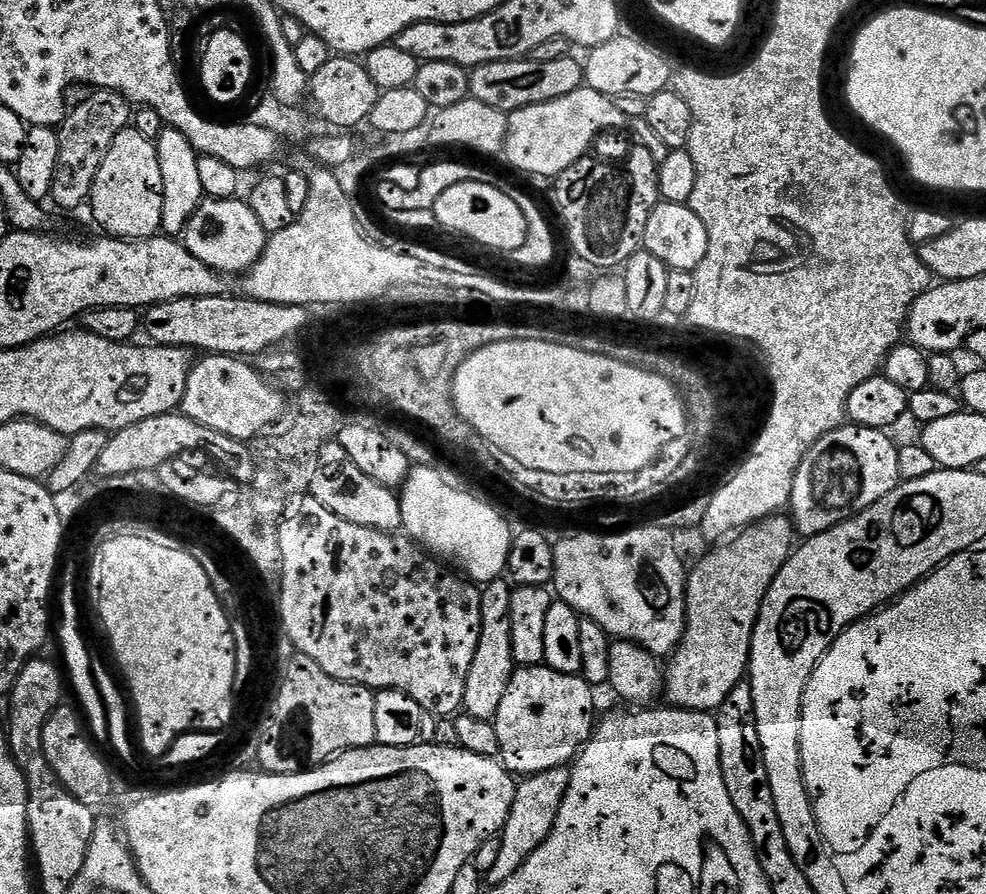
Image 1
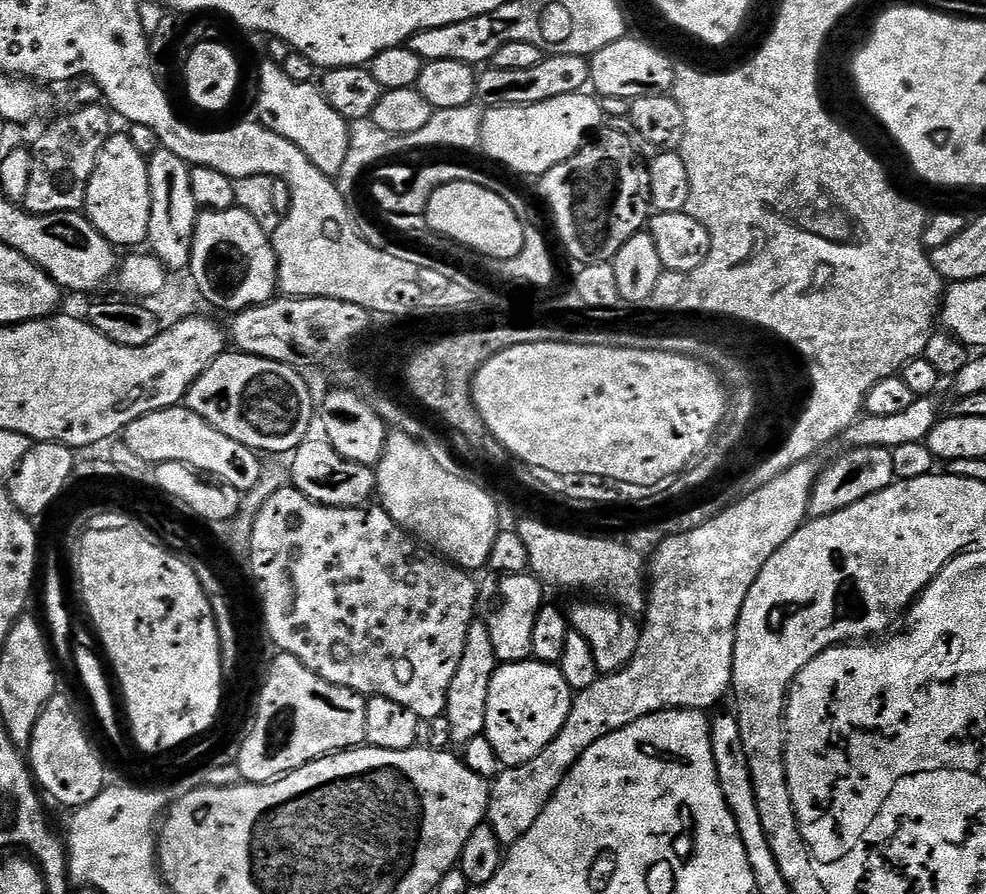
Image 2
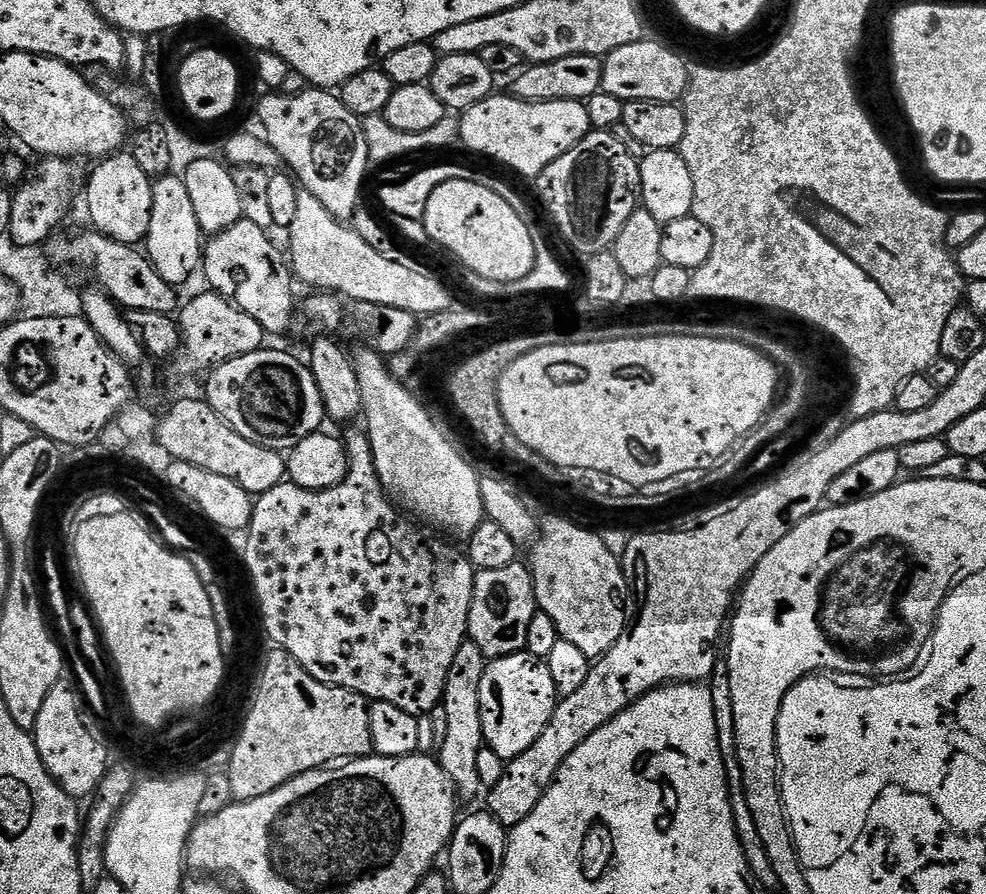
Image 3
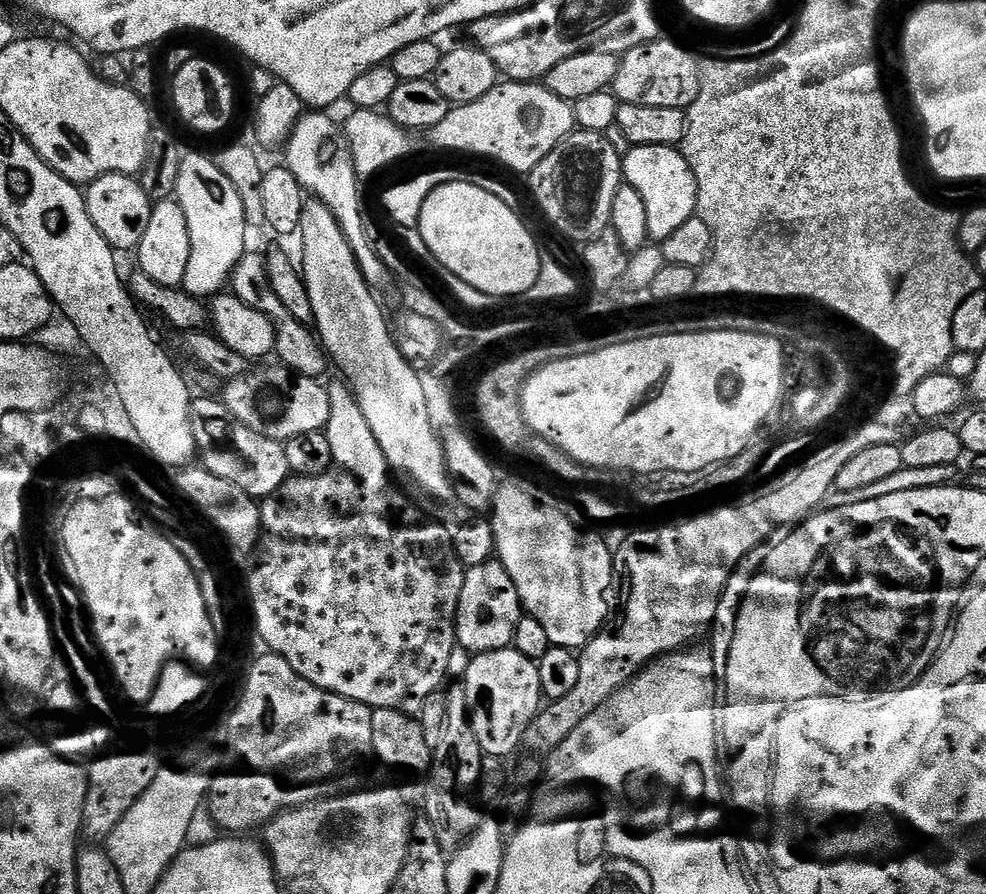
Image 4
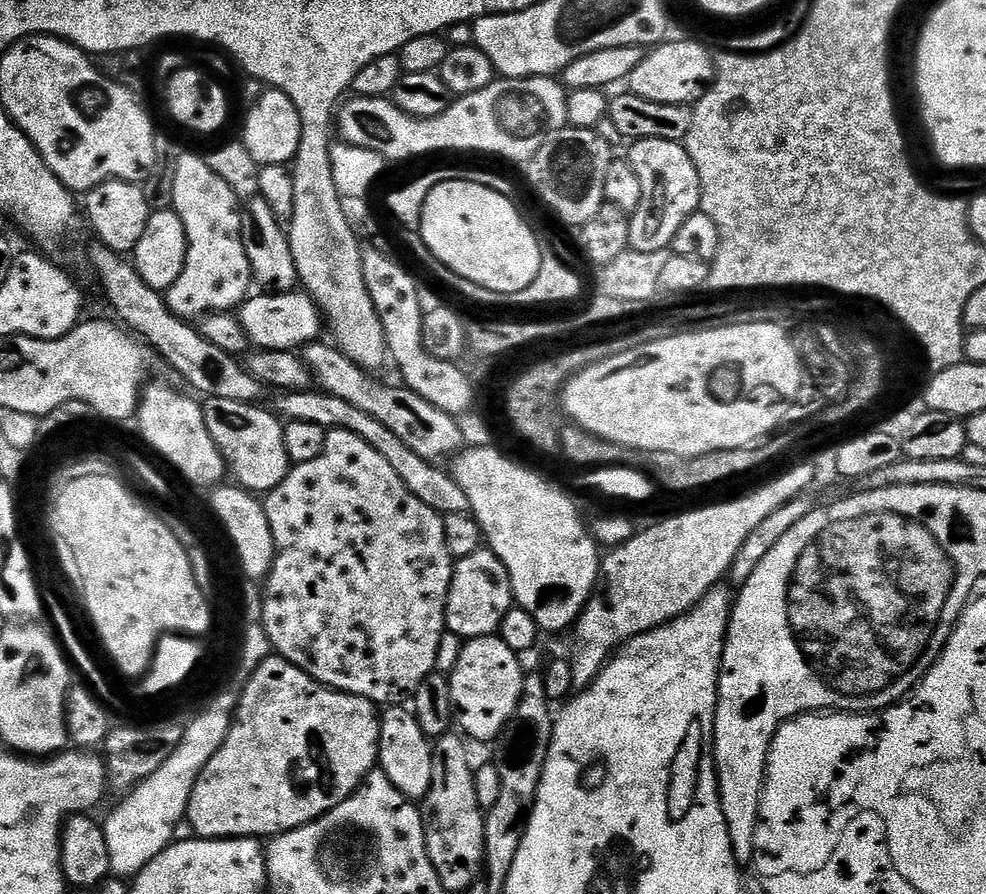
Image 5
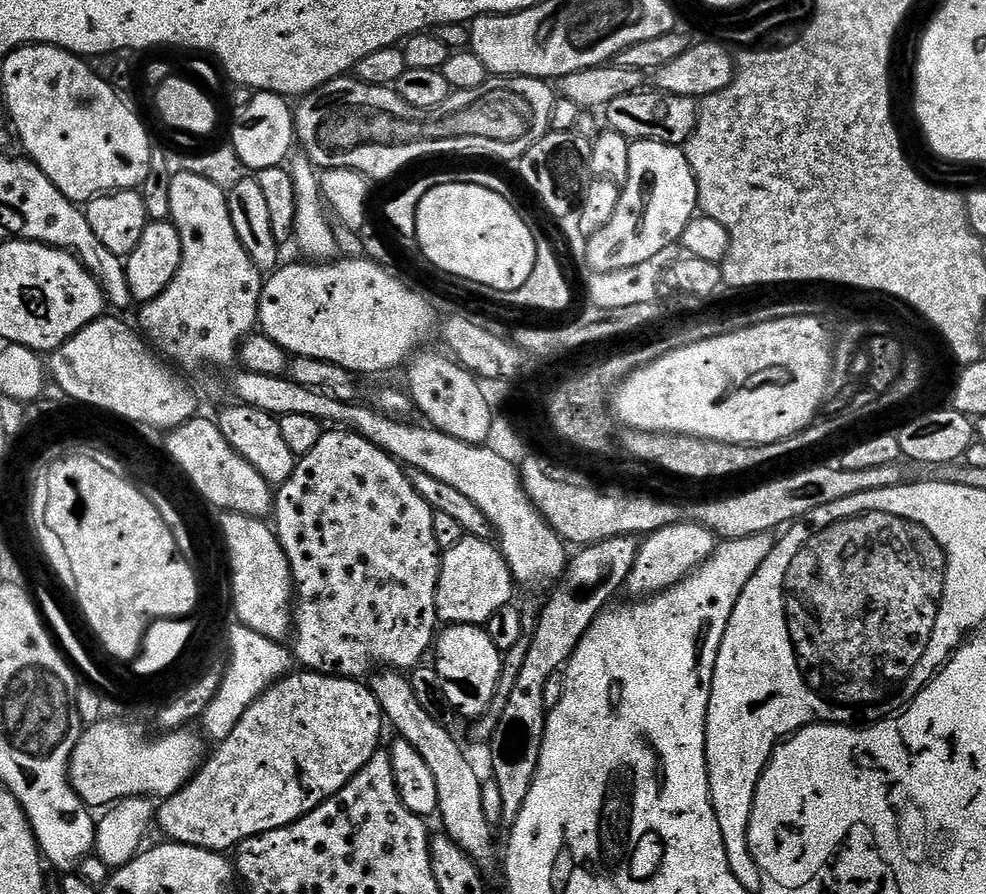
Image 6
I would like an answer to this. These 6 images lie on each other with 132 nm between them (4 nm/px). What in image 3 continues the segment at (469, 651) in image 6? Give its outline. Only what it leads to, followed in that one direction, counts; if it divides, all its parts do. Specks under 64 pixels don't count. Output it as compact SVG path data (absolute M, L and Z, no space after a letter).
M525 650L493 659L485 667L480 683L480 717L484 731L484 744L505 762L526 754L526 750L530 750L530 746L534 746L534 742L542 738L542 734L556 712L557 703L558 695L554 678L551 677L548 665L541 657L531 656Z

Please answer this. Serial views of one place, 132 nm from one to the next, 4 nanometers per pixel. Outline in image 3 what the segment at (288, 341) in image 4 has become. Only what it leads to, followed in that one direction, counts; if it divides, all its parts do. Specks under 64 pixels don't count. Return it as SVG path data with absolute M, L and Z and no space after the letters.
M240 219L227 231L219 232L202 248L202 276L208 279L207 287L233 301L237 308L250 314L269 337L280 336L292 324L292 305L290 276L280 269L276 261L278 251L271 244L268 233L254 226L254 222Z

